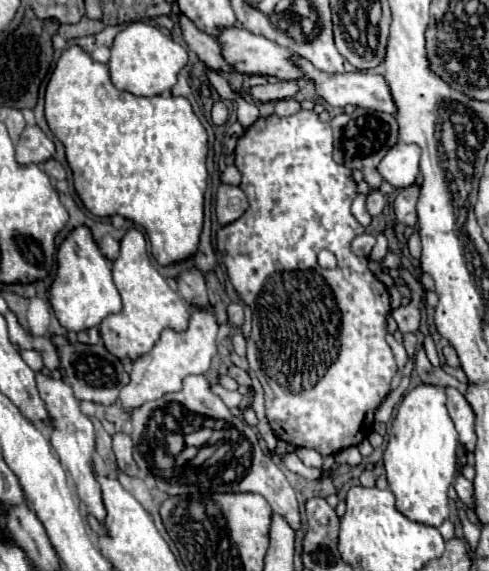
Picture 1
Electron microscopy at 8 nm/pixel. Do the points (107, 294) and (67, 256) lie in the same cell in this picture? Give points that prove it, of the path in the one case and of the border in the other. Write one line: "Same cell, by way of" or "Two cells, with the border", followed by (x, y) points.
Same cell, by way of (105, 299), (78, 285)

